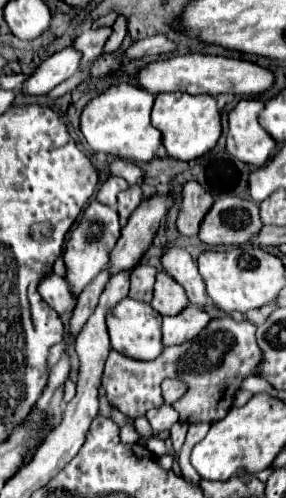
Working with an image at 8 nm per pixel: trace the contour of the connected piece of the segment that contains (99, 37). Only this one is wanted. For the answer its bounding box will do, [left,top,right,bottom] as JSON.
[72,28,112,68]

